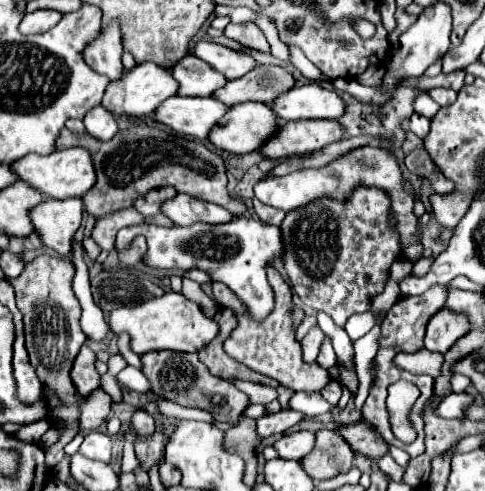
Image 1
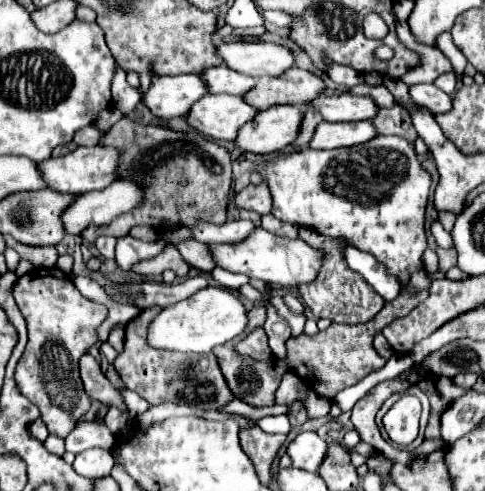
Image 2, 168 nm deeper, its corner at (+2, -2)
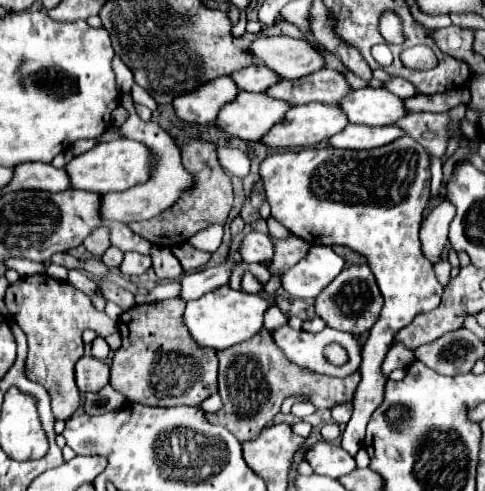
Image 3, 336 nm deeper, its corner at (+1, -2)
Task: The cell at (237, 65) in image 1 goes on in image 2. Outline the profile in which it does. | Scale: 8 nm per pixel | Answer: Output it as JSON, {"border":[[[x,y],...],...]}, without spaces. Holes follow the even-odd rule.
{"border":[[[229,42],[219,44],[217,54],[227,68],[253,78],[279,76],[293,66],[293,56],[287,48],[265,42]]]}

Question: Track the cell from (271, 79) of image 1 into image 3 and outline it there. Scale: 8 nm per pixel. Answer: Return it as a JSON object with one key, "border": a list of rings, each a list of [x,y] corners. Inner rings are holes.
{"border":[[[322,68],[300,80],[282,80],[272,88],[268,88],[270,96],[286,100],[290,104],[308,104],[308,102],[338,104],[348,92],[352,92],[352,86],[348,84],[346,76],[330,68]]]}

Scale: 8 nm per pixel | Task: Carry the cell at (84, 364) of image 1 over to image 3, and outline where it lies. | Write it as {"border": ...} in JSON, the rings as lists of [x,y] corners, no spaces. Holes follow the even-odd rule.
{"border":[[[82,356],[76,366],[74,366],[74,378],[76,378],[76,386],[78,390],[84,392],[98,392],[102,386],[108,384],[108,376],[110,376],[110,368],[92,356]]]}

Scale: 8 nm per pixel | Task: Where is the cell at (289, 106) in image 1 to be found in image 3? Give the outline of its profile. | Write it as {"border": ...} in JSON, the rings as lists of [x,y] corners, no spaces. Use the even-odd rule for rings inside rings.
{"border":[[[370,86],[350,92],[340,102],[340,108],[346,112],[352,124],[366,124],[366,126],[396,124],[396,120],[408,114],[402,98],[388,92],[386,88],[370,88]]]}

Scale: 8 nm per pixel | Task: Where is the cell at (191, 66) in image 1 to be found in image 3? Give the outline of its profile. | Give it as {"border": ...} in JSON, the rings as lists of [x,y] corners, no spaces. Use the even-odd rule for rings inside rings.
{"border":[[[252,64],[248,68],[242,68],[240,72],[234,72],[232,78],[238,84],[238,88],[246,92],[266,92],[270,86],[282,80],[280,76],[276,76],[276,72],[272,72],[264,64],[258,64],[258,66]]]}

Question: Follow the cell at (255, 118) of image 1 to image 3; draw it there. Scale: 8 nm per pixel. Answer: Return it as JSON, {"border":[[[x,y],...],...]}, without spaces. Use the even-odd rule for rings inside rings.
{"border":[[[312,102],[306,106],[294,106],[288,110],[284,122],[276,124],[262,142],[274,148],[314,146],[328,142],[334,134],[348,126],[348,118],[338,106]]]}

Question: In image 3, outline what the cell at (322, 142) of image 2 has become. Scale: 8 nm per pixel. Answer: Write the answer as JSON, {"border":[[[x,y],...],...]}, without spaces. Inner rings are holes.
{"border":[[[348,124],[344,132],[330,138],[330,144],[334,148],[346,148],[346,150],[372,150],[372,148],[390,144],[392,140],[398,140],[400,136],[404,136],[404,130],[398,128],[396,124],[382,127]]]}

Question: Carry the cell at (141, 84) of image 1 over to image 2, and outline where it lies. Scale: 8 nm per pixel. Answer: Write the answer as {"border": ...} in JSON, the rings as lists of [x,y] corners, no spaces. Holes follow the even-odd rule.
{"border":[[[183,74],[183,76],[151,76],[151,86],[143,92],[143,102],[161,120],[169,120],[175,116],[185,116],[193,102],[205,96],[207,90],[199,76]]]}

